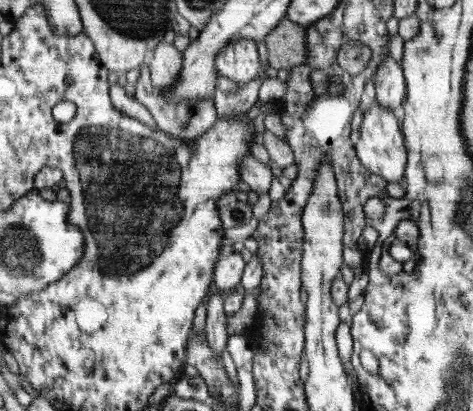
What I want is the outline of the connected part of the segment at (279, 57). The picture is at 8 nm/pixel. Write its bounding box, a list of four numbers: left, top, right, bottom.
[264,18,308,69]

